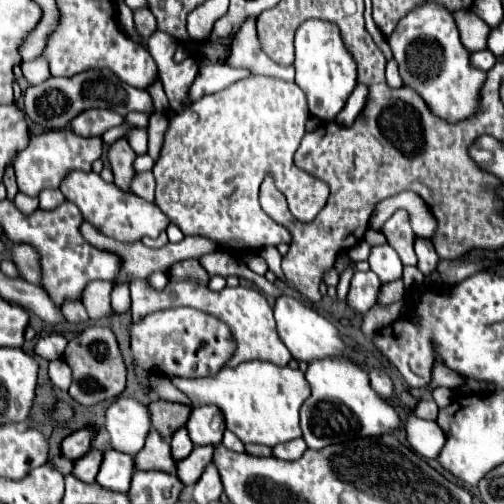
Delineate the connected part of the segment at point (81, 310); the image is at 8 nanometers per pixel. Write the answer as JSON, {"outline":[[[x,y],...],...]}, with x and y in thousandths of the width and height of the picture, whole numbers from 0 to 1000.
{"outline":[[[129,595],[125,599],[125,623],[133,623],[137,639],[169,639],[169,635],[177,635],[171,613],[157,595]]]}

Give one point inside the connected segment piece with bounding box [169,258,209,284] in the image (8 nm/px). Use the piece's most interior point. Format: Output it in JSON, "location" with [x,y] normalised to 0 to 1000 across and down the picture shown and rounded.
{"location":[373,532]}

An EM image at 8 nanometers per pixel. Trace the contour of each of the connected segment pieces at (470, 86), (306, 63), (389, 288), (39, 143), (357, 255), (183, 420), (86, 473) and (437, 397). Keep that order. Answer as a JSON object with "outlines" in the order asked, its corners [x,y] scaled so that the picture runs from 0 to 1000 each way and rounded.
{"outlines":[[[[839,8],[815,20],[792,40],[788,56],[772,71],[772,87],[792,127],[800,167],[827,179],[871,234],[887,242],[911,242],[942,226],[962,143],[935,135],[931,99],[919,95],[911,60],[887,20],[867,8]]],[[[609,40],[585,63],[585,167],[601,179],[613,222],[645,242],[661,242],[708,171],[708,123],[681,87],[673,52],[649,40]]],[[[784,556],[784,560],[772,560],[756,571],[756,583],[752,583],[752,603],[776,603],[776,599],[788,599],[796,595],[804,583],[804,567],[800,567],[800,556]]],[[[117,254],[117,258],[93,258],[81,266],[62,270],[54,294],[34,306],[30,317],[30,349],[34,349],[34,373],[38,381],[54,389],[73,389],[89,373],[117,373],[133,341],[161,337],[177,341],[185,321],[196,317],[204,306],[204,278],[200,274],[165,274],[149,266],[141,254]]],[[[716,476],[708,488],[700,488],[700,492],[692,496],[692,512],[696,512],[700,520],[728,516],[728,512],[732,512],[732,496],[736,496],[736,488],[732,488],[724,476]]],[[[308,794],[296,802],[300,813],[300,837],[304,849],[323,861],[323,869],[339,869],[355,845],[371,841],[371,829],[379,821],[379,806],[355,802],[355,798],[331,798],[331,794]]],[[[177,893],[177,901],[169,901],[165,909],[157,909],[149,917],[145,940],[165,956],[188,956],[188,944],[196,937],[200,913],[204,913],[204,897],[200,893]]],[[[867,768],[859,774],[857,788],[871,810],[881,810],[895,802],[899,792],[899,774],[885,768]]]]}

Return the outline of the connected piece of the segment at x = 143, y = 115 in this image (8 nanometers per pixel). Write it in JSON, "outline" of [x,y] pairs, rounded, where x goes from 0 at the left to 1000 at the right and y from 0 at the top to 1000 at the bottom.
{"outline":[[[260,222],[260,226],[248,230],[248,246],[256,246],[256,250],[288,250],[292,254],[296,230],[300,230],[296,222]]]}

